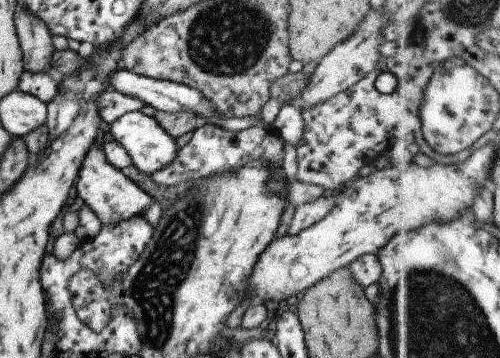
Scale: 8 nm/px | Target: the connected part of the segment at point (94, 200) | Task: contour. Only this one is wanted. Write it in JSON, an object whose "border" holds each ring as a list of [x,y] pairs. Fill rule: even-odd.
{"border":[[[92,142],[86,156],[82,158],[82,164],[76,174],[76,194],[83,200],[96,218],[100,221],[101,226],[106,224],[118,224],[120,220],[128,220],[132,216],[141,216],[144,210],[150,208],[152,197],[142,191],[132,180],[108,164],[101,146]]]}

